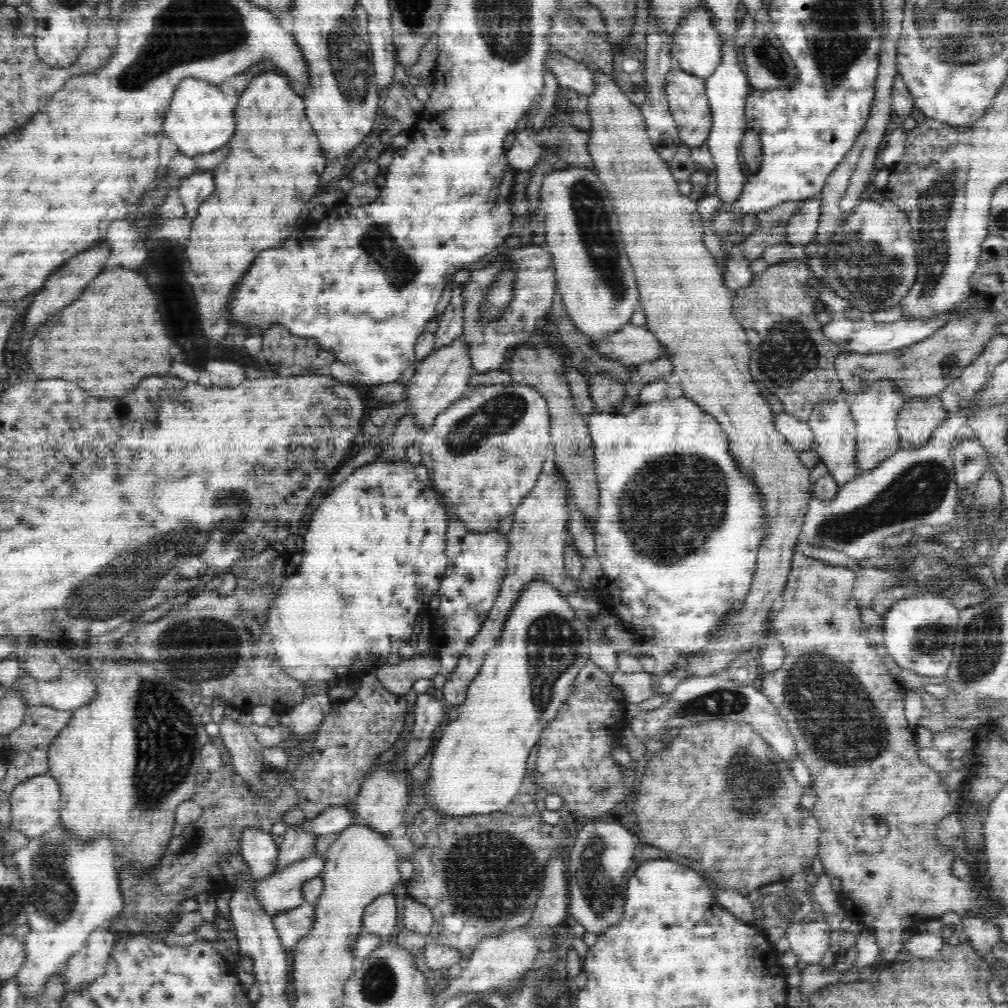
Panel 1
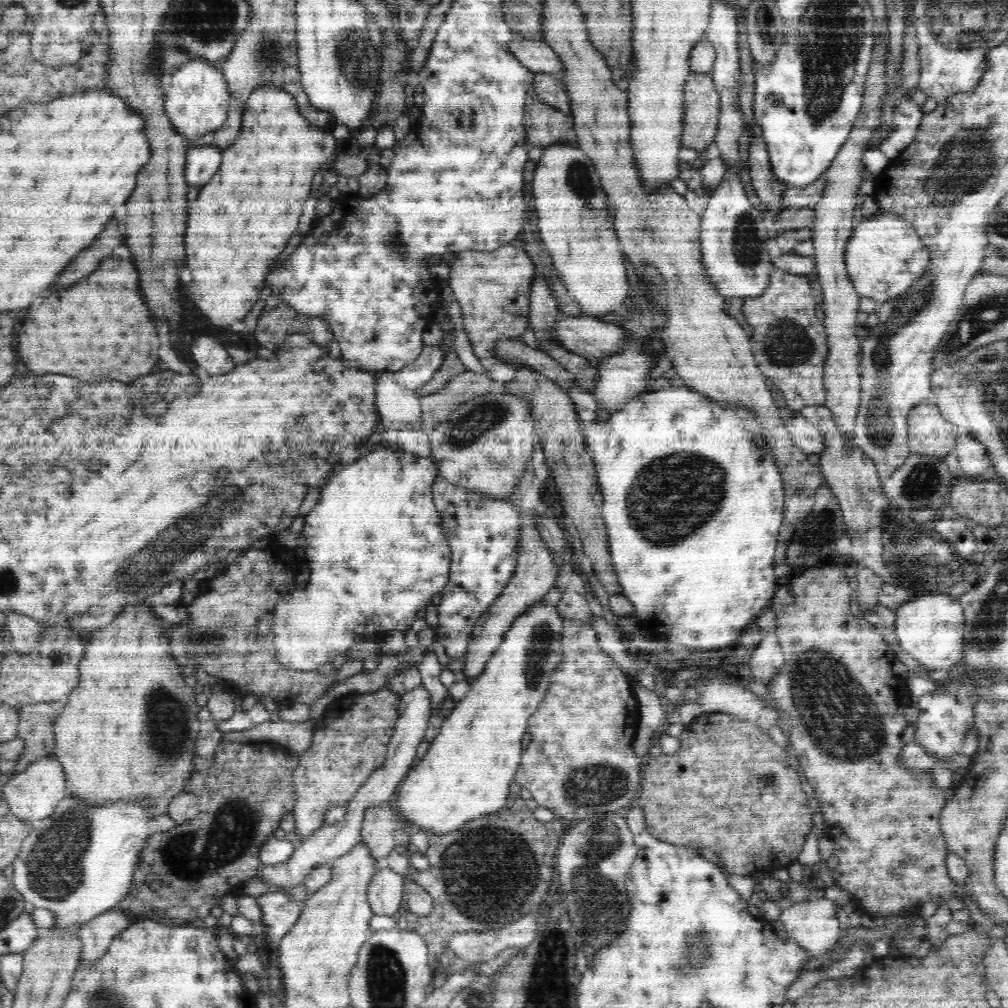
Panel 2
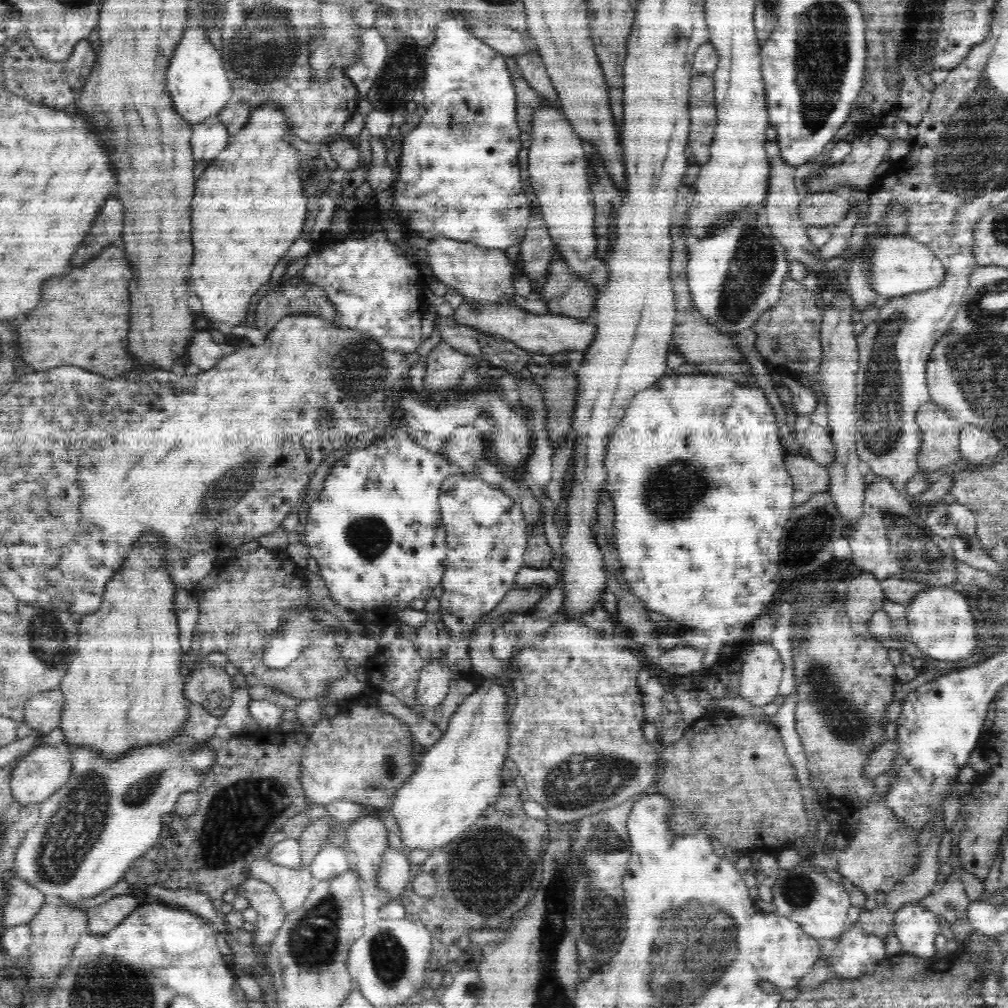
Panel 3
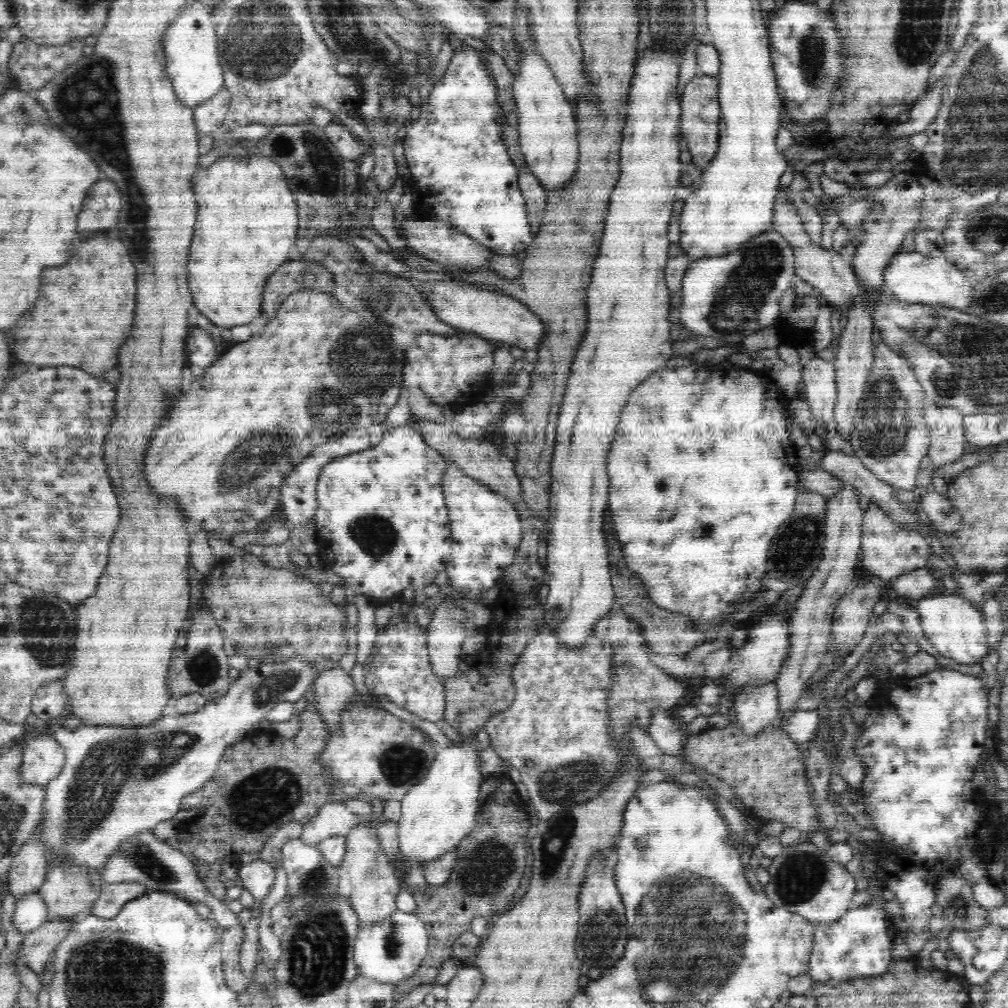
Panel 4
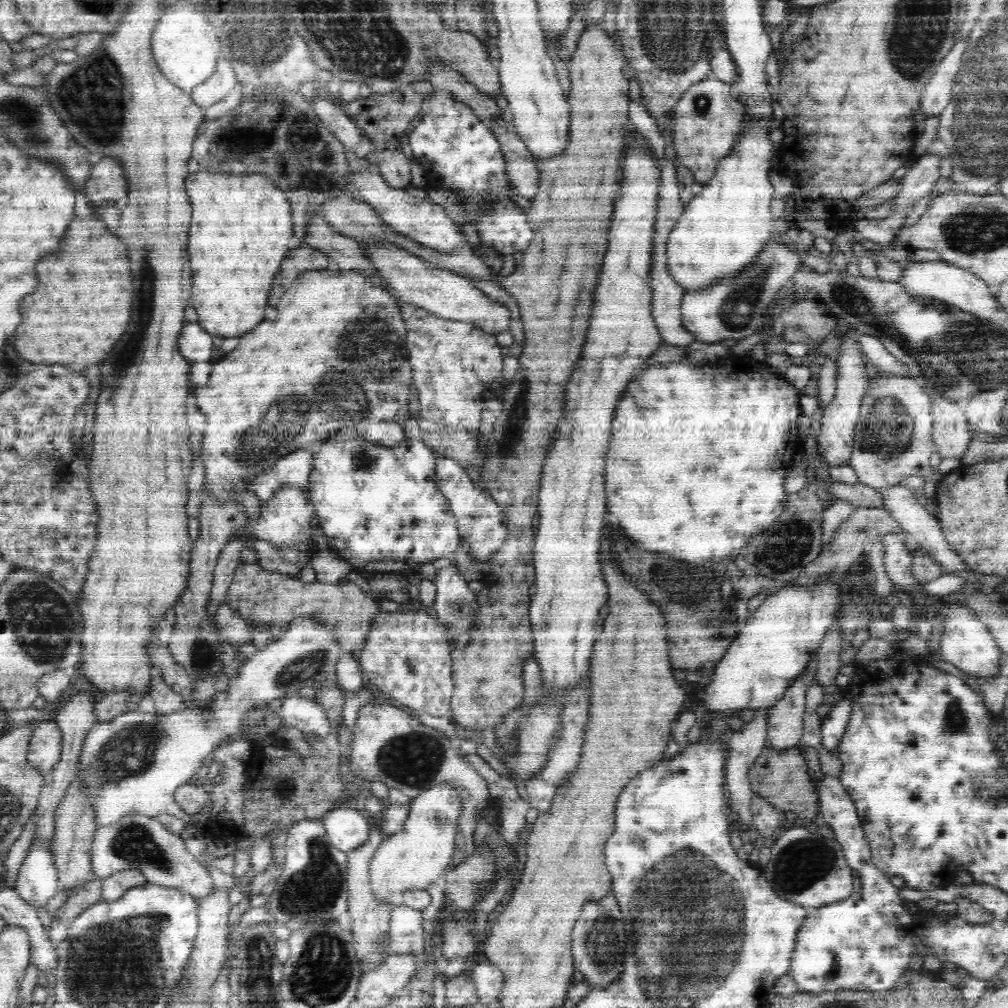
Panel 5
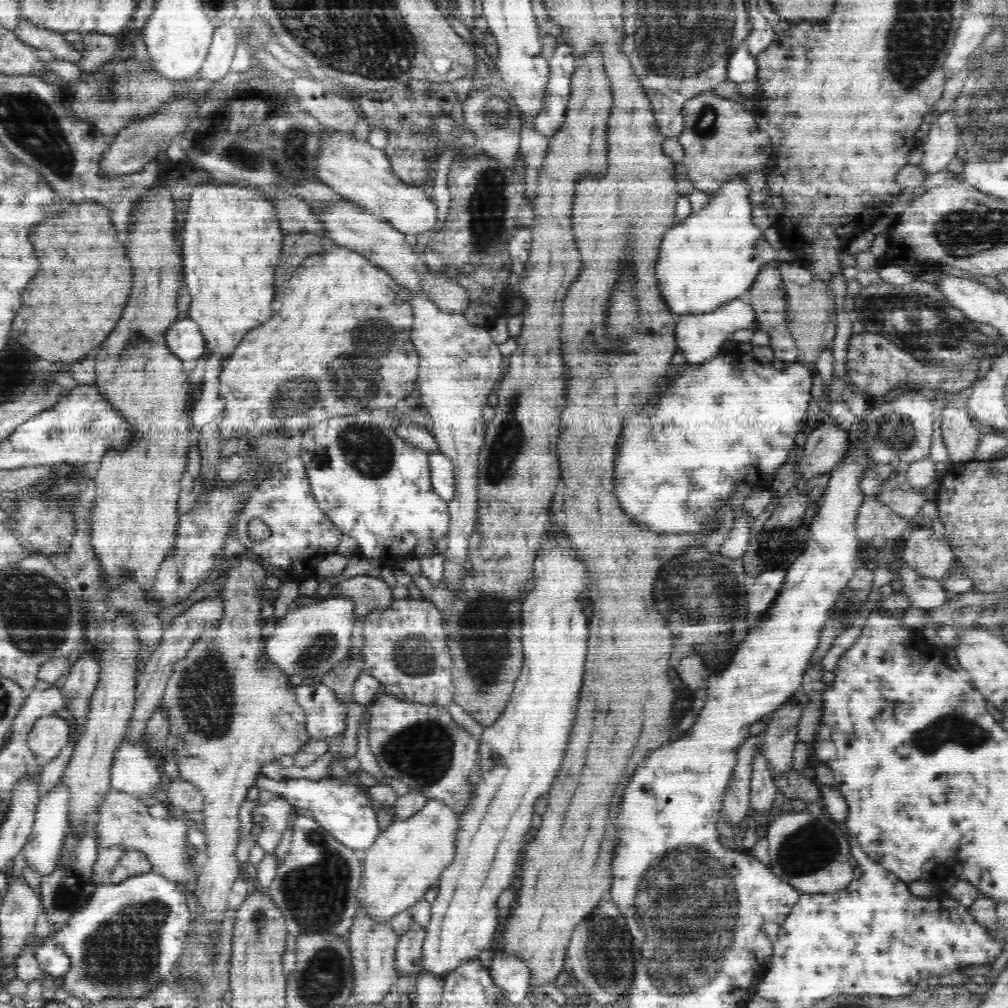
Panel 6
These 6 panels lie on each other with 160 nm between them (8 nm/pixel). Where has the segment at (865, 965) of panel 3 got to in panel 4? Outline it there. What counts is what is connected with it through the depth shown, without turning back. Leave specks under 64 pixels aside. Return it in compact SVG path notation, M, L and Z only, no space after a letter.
M878 906L846 910L832 923L818 923L813 928L808 970L814 983L838 985L851 979L876 977L886 972L892 962L892 940L886 928L886 912Z

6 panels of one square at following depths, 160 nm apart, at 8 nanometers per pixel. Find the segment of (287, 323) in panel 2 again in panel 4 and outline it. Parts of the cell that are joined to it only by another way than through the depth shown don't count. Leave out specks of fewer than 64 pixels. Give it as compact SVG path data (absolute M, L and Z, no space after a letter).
M306 257L302 260L288 260L278 268L278 272L272 274L268 286L264 288L262 314L272 318L280 308L280 302L284 302L293 291L316 287L334 294L336 286L332 272L324 264Z

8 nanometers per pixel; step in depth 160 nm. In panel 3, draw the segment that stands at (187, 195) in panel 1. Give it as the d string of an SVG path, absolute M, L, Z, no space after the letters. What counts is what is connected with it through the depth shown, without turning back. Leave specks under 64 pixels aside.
M210 114L206 120L193 126L191 148L195 152L196 165L211 163L229 144L228 131L219 119L219 114Z

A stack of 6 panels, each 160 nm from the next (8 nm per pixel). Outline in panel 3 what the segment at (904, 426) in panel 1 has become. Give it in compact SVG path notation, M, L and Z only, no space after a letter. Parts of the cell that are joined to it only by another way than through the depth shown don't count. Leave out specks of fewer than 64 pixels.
M930 400L920 406L916 416L923 440L919 450L919 469L934 472L953 465L961 457L961 425Z

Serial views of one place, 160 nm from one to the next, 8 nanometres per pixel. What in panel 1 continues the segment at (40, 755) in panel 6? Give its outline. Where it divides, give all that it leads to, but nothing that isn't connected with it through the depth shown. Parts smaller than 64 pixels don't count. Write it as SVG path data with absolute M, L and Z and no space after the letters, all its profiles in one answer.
M46 771L33 775L13 788L9 796L12 824L28 838L36 838L57 824L59 820L61 792L59 781Z

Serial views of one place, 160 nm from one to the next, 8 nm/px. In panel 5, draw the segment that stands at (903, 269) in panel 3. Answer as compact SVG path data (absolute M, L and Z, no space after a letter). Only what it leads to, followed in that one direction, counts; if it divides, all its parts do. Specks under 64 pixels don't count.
M944 260L930 262L909 262L904 268L898 284L908 296L927 296L957 307L966 312L972 312L982 318L990 318L998 312L998 297L993 293L994 287L988 285L972 272L960 269Z

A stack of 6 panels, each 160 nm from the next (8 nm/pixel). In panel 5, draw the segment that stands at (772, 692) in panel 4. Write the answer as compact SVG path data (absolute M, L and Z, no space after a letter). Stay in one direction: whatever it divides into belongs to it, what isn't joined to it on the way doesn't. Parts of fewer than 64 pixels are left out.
M764 713L755 714L754 718L747 722L743 728L732 732L732 738L728 740L728 760L725 764L725 792L727 797L727 806L732 809L733 814L746 824L753 820L750 812L753 792L749 783L748 769L756 761L756 758L762 754L764 746L768 742L768 723Z

